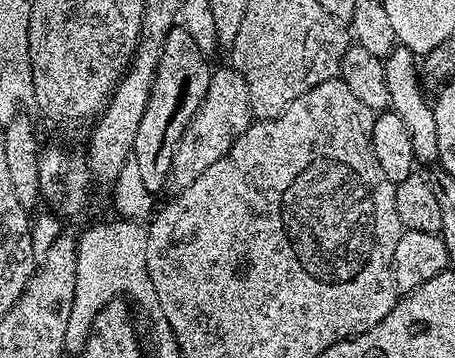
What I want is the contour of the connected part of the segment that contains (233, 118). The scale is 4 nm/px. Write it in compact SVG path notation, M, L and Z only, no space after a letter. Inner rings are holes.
M231 65L211 72L208 87L202 92L200 105L194 117L186 125L174 149L174 161L170 176L171 186L176 189L189 187L214 161L218 161L232 148L236 138L253 122L252 102L244 76Z

